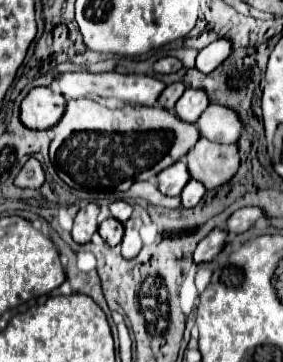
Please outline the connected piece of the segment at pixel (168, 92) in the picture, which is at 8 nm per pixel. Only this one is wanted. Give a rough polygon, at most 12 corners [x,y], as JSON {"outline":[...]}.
{"outline":[[171,83],[159,97],[159,105],[169,111],[185,93],[183,83]]}

